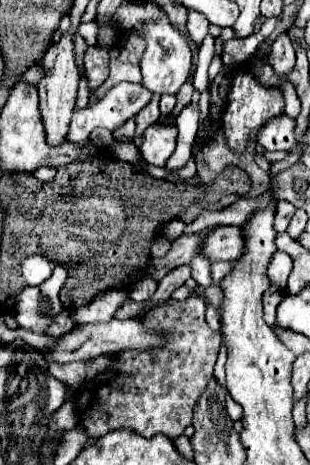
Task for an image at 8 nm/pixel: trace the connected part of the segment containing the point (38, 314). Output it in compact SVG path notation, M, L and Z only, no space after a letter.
M57 265L53 275L37 285L37 287L25 287L21 295L17 297L17 323L21 329L33 331L33 333L45 333L53 321L53 317L63 309L59 301L59 289L63 287L67 279L65 267Z

